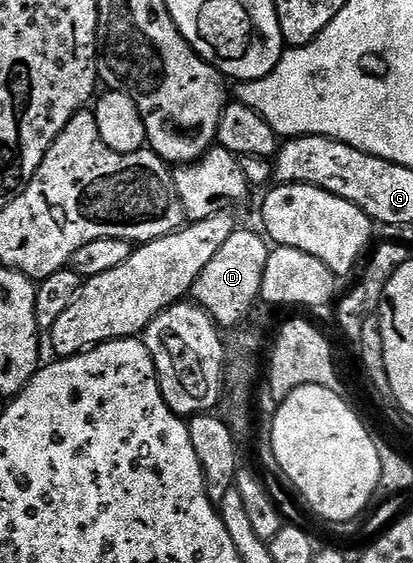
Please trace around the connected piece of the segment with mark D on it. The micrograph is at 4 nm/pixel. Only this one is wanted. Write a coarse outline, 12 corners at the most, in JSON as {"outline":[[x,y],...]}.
{"outline":[[244,226],[191,299],[235,329],[261,299],[270,244]]}

